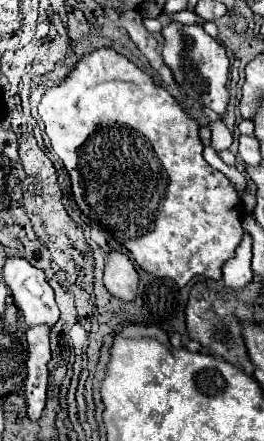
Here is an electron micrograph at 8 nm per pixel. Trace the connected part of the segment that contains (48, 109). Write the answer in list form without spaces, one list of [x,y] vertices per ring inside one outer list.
[[[101,48],[95,50],[91,54],[87,54],[83,60],[77,62],[77,66],[73,68],[73,72],[59,82],[53,88],[47,88],[43,94],[43,100],[39,104],[39,116],[45,124],[47,136],[51,140],[51,150],[61,158],[61,162],[65,164],[69,178],[71,178],[71,192],[73,192],[73,200],[79,206],[79,210],[93,220],[95,224],[99,224],[103,230],[111,232],[111,236],[125,246],[133,260],[149,274],[157,276],[157,278],[169,278],[173,280],[177,286],[185,286],[191,278],[195,276],[205,276],[211,280],[221,280],[221,266],[235,256],[237,246],[243,240],[243,228],[241,228],[241,216],[243,216],[243,204],[239,194],[235,192],[235,188],[231,186],[231,182],[215,168],[211,168],[205,160],[203,160],[203,142],[199,138],[199,124],[195,118],[191,118],[191,114],[179,104],[177,98],[173,98],[165,88],[157,86],[145,72],[141,72],[133,62],[129,62],[125,56],[117,54],[111,48]]]

